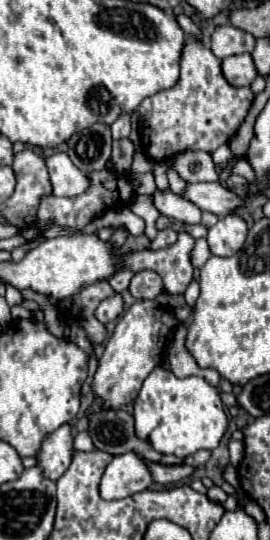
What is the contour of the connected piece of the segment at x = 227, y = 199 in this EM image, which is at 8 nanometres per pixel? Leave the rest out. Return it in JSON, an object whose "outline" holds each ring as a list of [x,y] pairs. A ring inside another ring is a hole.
{"outline":[[[220,181],[186,183],[186,189],[180,193],[180,197],[194,203],[202,211],[216,213],[218,217],[224,217],[224,213],[232,213],[242,203],[242,199],[228,191]]]}

